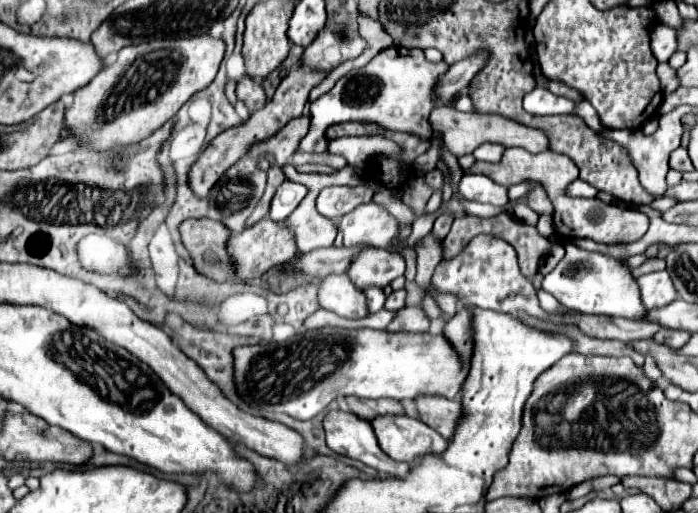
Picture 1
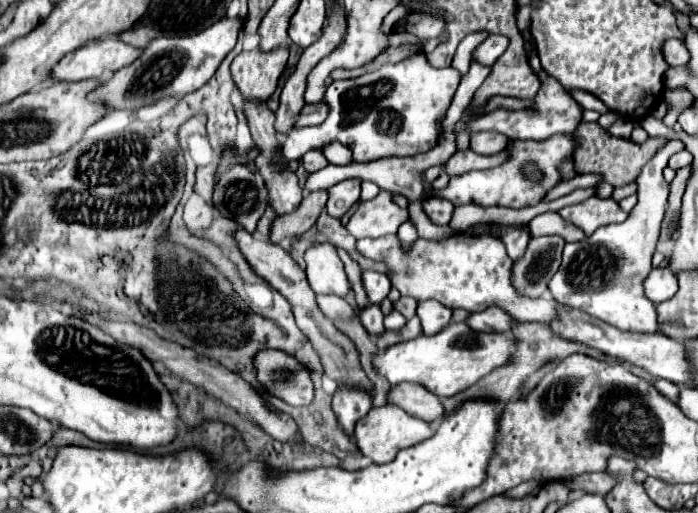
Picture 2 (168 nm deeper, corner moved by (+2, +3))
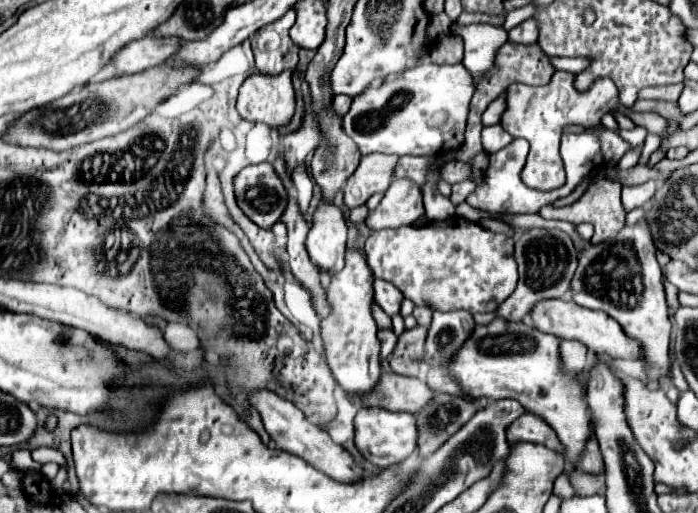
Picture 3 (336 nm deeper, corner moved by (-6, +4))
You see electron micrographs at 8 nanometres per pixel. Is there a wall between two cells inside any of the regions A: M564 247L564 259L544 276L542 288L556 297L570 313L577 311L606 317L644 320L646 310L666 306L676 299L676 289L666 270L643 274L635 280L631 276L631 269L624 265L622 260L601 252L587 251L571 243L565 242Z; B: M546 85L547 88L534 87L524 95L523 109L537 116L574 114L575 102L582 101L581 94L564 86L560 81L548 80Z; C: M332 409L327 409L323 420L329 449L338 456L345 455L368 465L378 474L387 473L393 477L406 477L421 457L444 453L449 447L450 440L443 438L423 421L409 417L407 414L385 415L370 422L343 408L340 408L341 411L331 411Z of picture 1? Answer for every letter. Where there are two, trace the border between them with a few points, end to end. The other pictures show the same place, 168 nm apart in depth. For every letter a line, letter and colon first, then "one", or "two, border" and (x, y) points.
A: two, border (636, 280), (639, 298), (645, 310)
B: two, border (545, 88), (554, 94), (567, 96), (574, 102)
C: two, border (370, 422), (380, 448), (395, 460), (409, 462), (412, 465)

